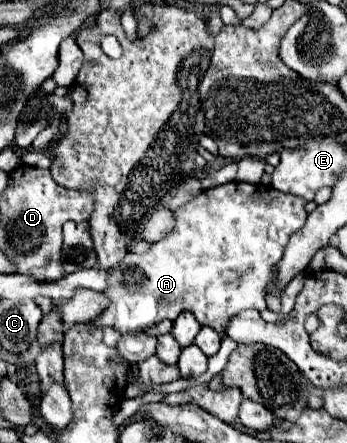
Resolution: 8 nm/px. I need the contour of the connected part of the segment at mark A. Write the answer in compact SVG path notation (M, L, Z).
M231 181L207 189L175 211L175 229L143 255L125 255L113 269L105 295L111 299L109 307L91 325L113 327L119 333L145 331L163 319L175 321L181 311L191 311L199 325L213 327L225 339L225 323L245 309L265 309L265 287L275 279L275 265L283 255L289 237L305 225L307 201L297 195L275 191L273 187Z

